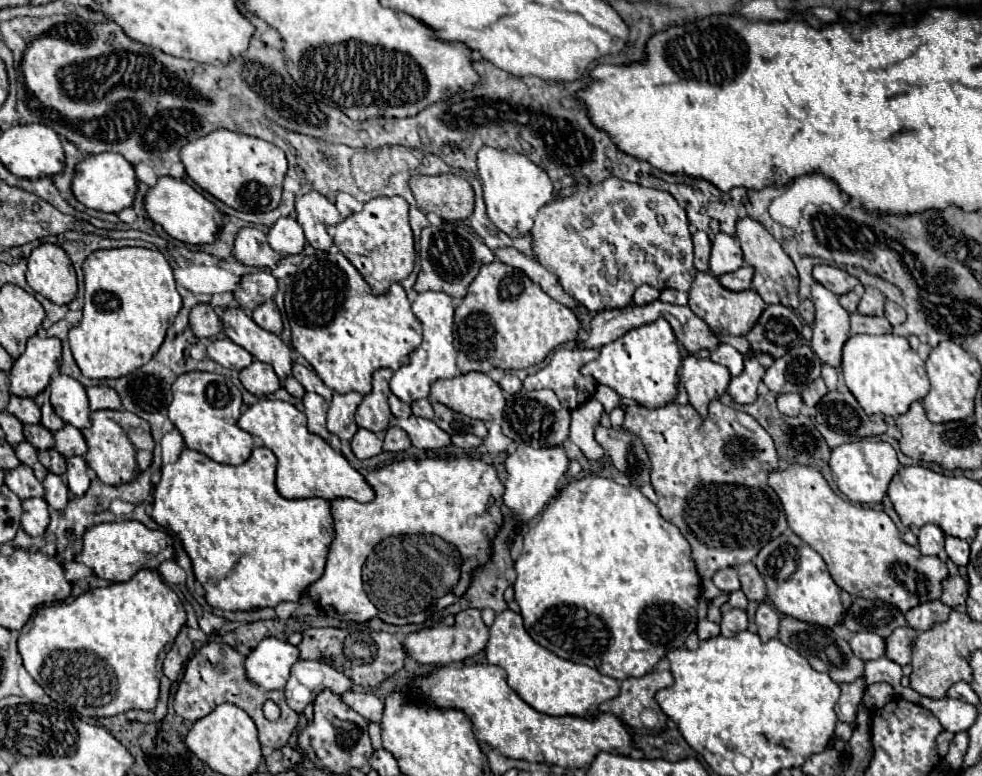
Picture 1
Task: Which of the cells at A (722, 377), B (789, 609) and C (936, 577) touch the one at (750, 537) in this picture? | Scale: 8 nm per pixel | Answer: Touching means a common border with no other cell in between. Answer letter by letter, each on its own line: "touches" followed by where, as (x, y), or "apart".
A: touches (707, 408)
B: touches (769, 541)
C: touches (777, 496)

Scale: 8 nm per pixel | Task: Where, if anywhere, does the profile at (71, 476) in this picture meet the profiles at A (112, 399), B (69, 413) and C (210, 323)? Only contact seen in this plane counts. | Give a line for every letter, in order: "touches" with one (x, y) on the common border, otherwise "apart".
A: apart
B: apart
C: apart

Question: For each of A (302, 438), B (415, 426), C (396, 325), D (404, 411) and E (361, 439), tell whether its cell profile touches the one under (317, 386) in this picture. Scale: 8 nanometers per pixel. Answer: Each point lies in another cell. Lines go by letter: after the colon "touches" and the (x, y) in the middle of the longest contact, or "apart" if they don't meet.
A: apart
B: apart
C: touches (322, 380)
D: apart
E: apart

